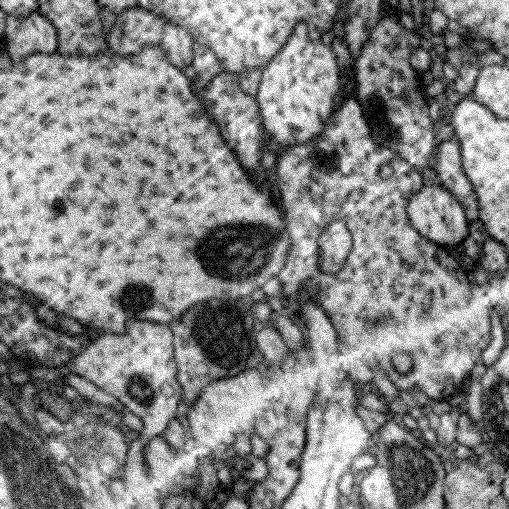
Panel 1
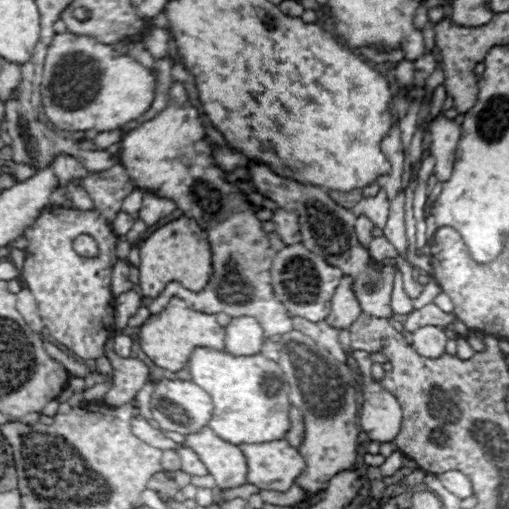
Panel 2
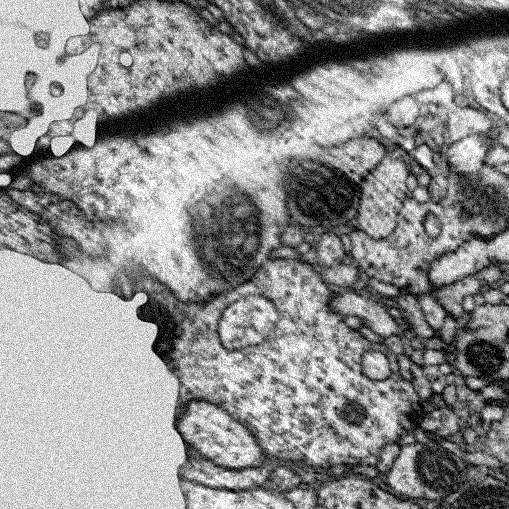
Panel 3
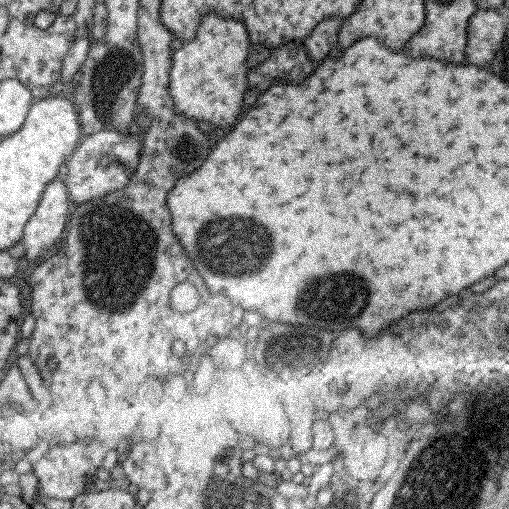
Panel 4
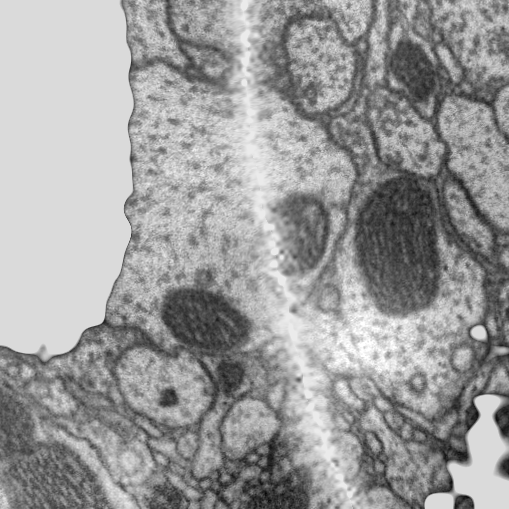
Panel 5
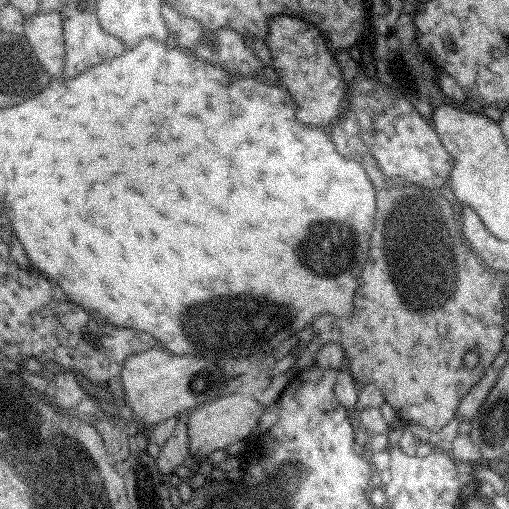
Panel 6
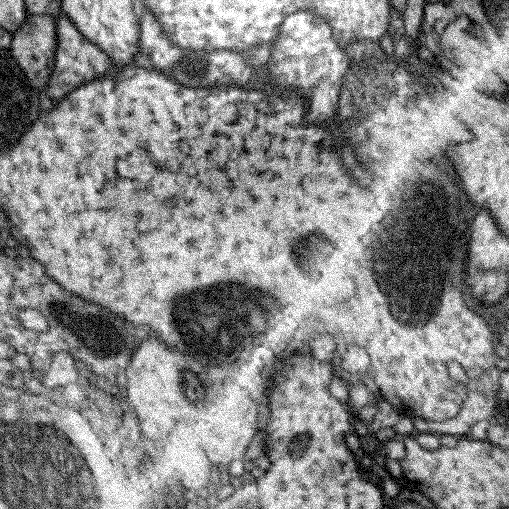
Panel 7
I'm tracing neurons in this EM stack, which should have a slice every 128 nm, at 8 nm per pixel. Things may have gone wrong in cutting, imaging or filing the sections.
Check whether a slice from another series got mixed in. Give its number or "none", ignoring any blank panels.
2

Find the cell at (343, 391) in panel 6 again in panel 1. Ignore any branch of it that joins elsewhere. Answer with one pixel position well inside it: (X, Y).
(288, 328)

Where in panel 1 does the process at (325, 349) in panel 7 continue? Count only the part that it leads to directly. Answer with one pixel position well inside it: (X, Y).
(271, 345)

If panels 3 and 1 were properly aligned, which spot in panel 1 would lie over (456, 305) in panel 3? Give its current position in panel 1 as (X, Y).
(363, 463)

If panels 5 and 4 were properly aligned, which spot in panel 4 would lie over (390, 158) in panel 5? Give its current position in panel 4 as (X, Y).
(128, 173)

